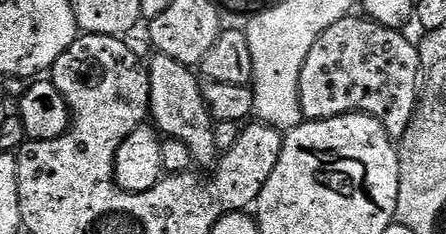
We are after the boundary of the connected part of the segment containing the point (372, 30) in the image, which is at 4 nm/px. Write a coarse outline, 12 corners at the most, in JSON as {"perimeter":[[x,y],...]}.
{"perimeter":[[345,18],[300,72],[303,119],[371,114],[401,140],[418,109],[418,46]]}

